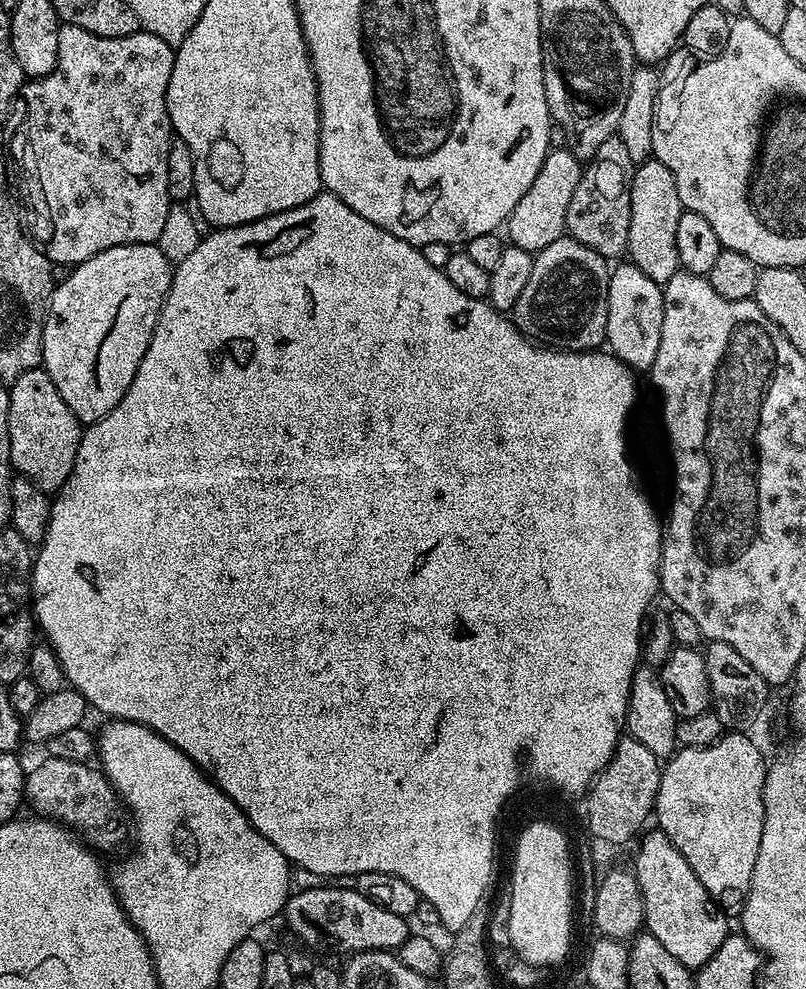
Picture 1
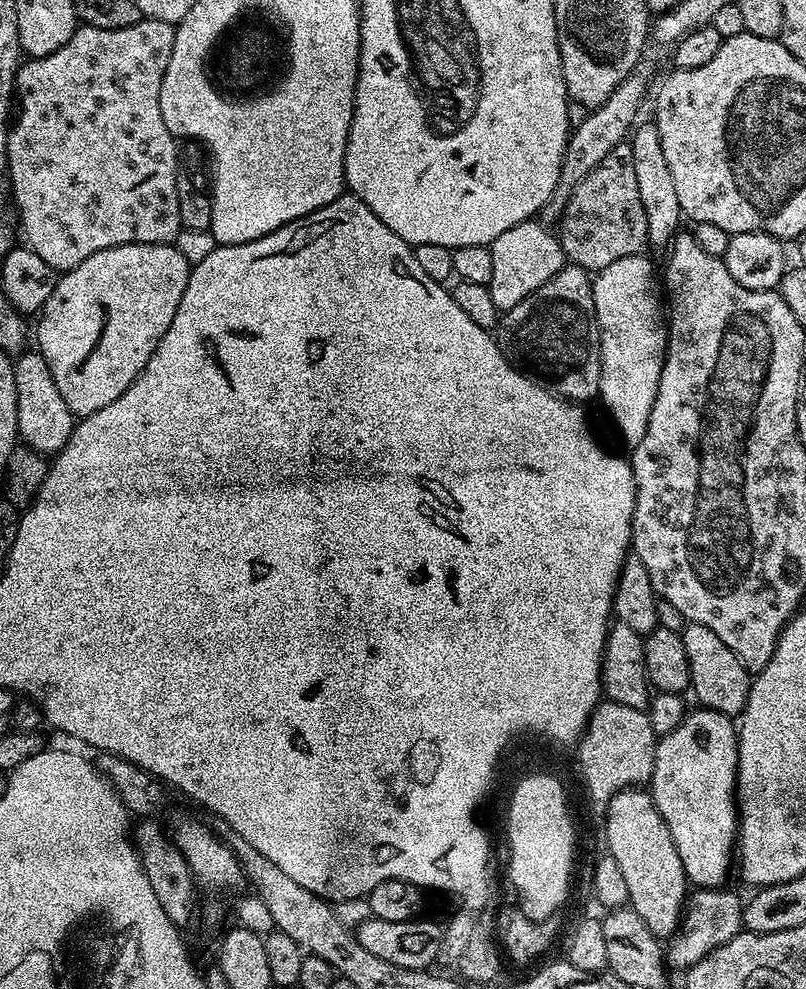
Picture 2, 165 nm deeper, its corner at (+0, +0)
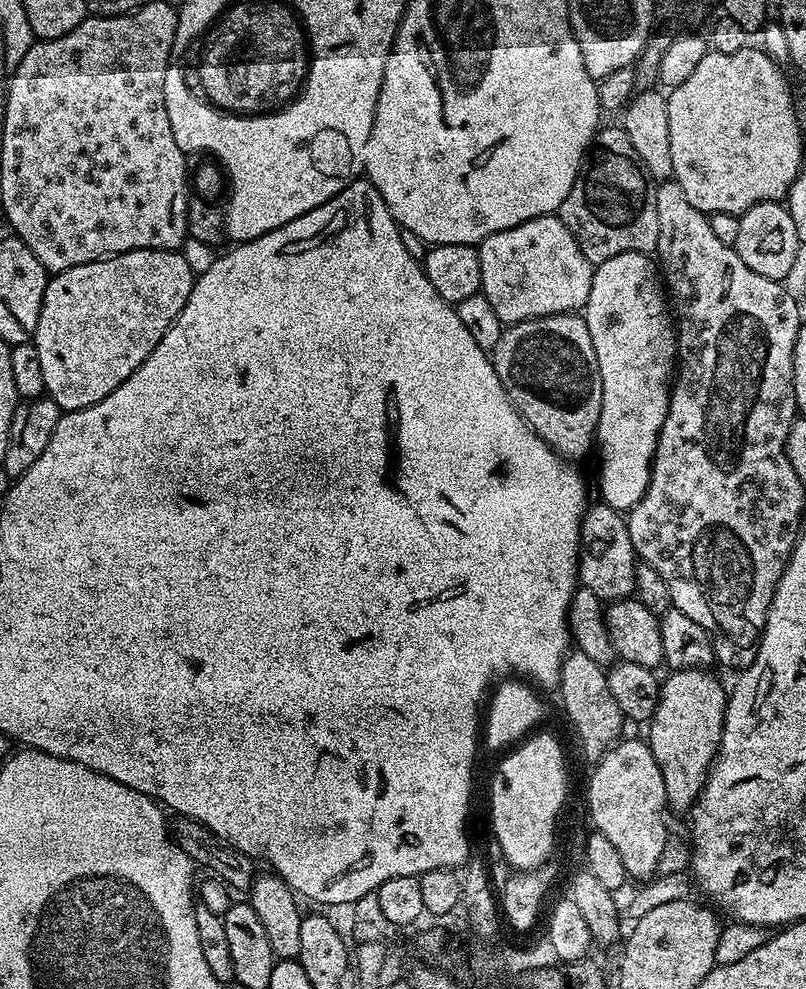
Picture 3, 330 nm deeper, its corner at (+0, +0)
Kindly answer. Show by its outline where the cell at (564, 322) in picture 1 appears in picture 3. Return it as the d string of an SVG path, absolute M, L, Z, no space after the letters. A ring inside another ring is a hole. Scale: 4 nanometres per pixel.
M563 312L507 325L498 338L498 346L490 349L490 359L518 414L554 449L557 456L576 462L572 460L593 451L598 418L602 414L602 374L598 370L594 342L590 342L590 330L583 315Z

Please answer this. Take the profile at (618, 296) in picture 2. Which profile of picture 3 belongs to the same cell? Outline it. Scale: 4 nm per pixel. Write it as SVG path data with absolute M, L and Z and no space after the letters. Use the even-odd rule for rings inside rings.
M627 252L614 254L614 258L606 258L606 262L595 265L590 282L590 298L584 303L582 315L590 330L590 342L594 342L594 354L602 374L602 414L598 418L594 437L598 452L600 448L599 499L616 512L624 514L640 501L642 494L646 494L652 459L658 446L662 422L666 422L674 373L678 368L678 328L653 257L643 252Z

